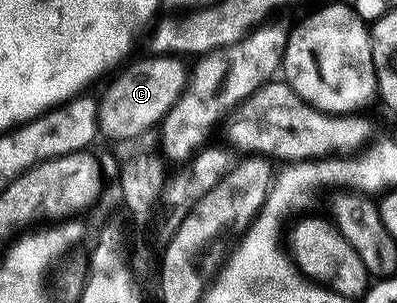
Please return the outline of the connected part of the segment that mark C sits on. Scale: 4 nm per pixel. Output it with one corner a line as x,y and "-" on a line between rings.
170,54
149,55
143,60
131,59
117,73
119,76
103,90
102,96
100,95
98,131
103,137
106,135
111,142
149,133
155,126
161,125
168,110
182,97
182,91
186,88
188,68
178,61
181,59

